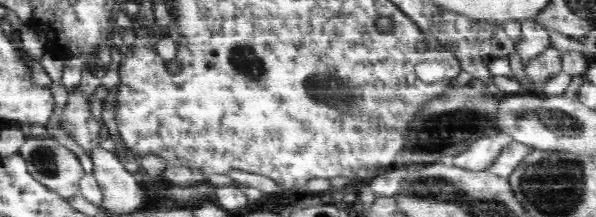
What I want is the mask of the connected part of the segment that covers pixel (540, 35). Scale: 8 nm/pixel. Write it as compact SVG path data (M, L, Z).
M524 19L521 24L521 37L514 46L520 56L522 66L528 66L541 52L550 47L548 32L550 30L536 23L533 19Z

